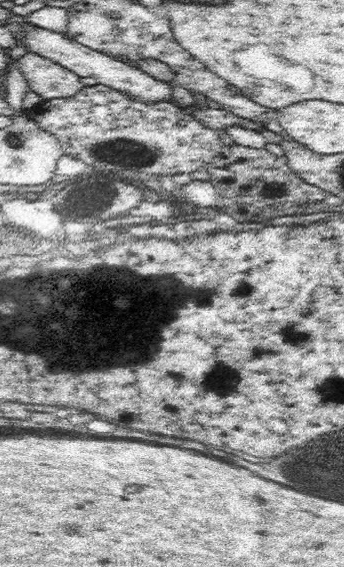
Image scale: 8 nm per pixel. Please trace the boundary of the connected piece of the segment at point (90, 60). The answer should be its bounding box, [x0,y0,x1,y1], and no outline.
[21,26,172,103]

